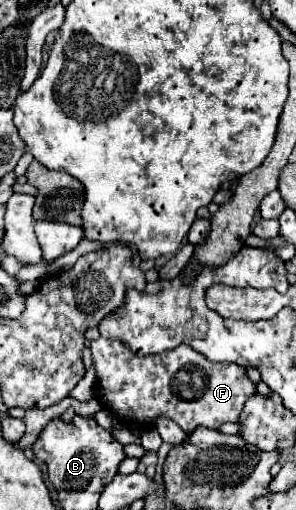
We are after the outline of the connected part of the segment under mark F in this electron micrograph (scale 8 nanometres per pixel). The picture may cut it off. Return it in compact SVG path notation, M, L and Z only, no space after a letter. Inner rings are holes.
M100 336L90 344L90 350L96 364L96 398L106 410L124 420L126 428L128 424L150 428L158 416L174 420L188 434L196 426L218 428L224 422L236 422L248 396L256 392L242 366L208 362L186 344L140 358L122 342Z

